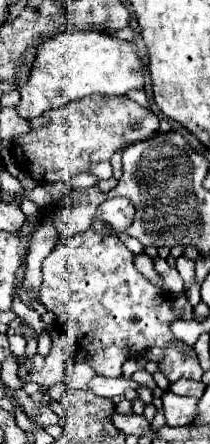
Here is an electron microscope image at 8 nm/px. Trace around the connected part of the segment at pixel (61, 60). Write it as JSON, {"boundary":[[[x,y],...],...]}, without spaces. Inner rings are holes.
{"boundary":[[[60,32],[38,46],[30,78],[18,88],[20,102],[16,110],[30,120],[46,110],[60,108],[66,102],[90,94],[122,96],[128,90],[142,88],[142,62],[132,42],[122,42],[104,32]]]}

